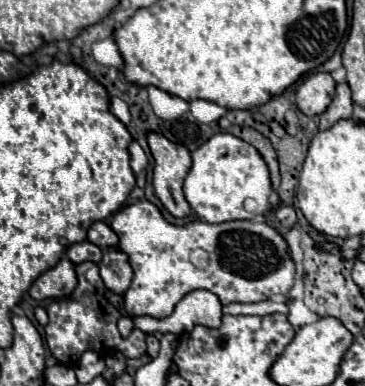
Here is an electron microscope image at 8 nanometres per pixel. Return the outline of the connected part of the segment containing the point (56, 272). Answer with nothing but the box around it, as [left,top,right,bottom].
[30,257,78,301]

